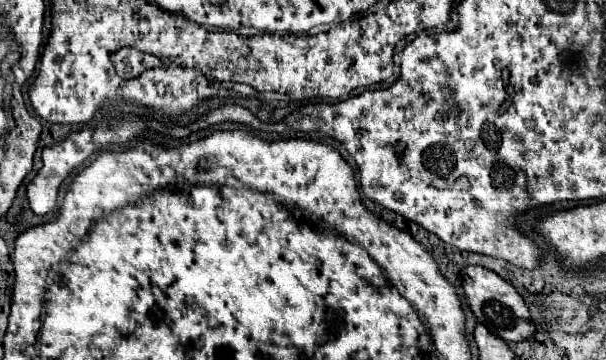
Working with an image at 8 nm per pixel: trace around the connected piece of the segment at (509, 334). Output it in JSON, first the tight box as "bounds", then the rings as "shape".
{"bounds":[463,266,535,342],"shape":[[[467,266],[463,270],[463,288],[477,320],[483,322],[483,326],[487,326],[491,332],[501,336],[505,342],[523,342],[535,334],[535,324],[531,324],[529,308],[525,306],[519,292],[499,274],[483,266]]]}

